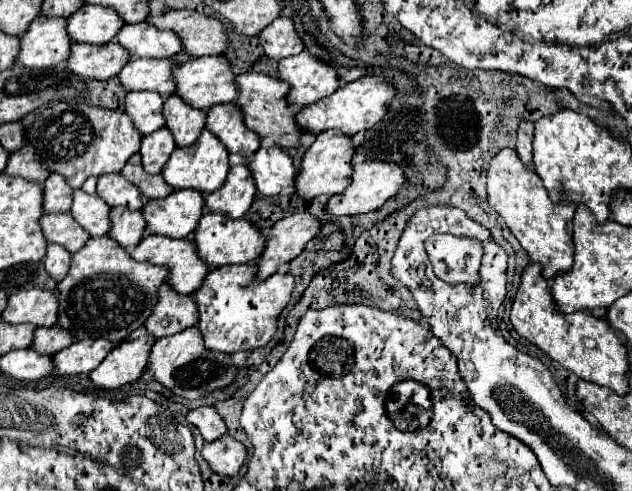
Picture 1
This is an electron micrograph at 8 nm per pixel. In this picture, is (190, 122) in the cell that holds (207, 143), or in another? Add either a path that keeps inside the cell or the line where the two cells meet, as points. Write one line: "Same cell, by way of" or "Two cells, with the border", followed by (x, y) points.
Two cells, with the border (177, 146), (187, 147), (193, 145), (198, 140), (198, 137), (200, 137), (201, 132), (205, 128)

